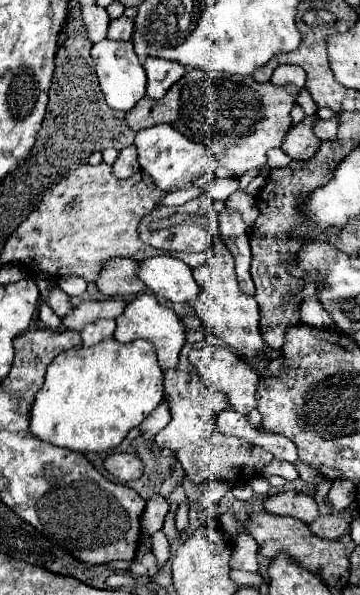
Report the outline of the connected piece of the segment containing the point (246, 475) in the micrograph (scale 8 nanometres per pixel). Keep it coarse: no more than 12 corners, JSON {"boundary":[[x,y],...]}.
{"boundary":[[164,371],[176,451],[190,481],[244,483],[272,455],[218,431],[228,407],[198,373]]}

